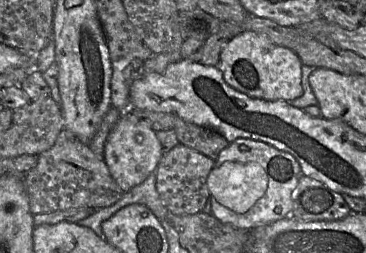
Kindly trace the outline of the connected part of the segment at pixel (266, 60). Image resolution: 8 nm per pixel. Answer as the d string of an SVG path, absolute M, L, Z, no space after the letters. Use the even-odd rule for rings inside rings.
M253 31L233 37L221 51L218 66L228 85L252 98L292 101L303 94L302 62L298 55Z

